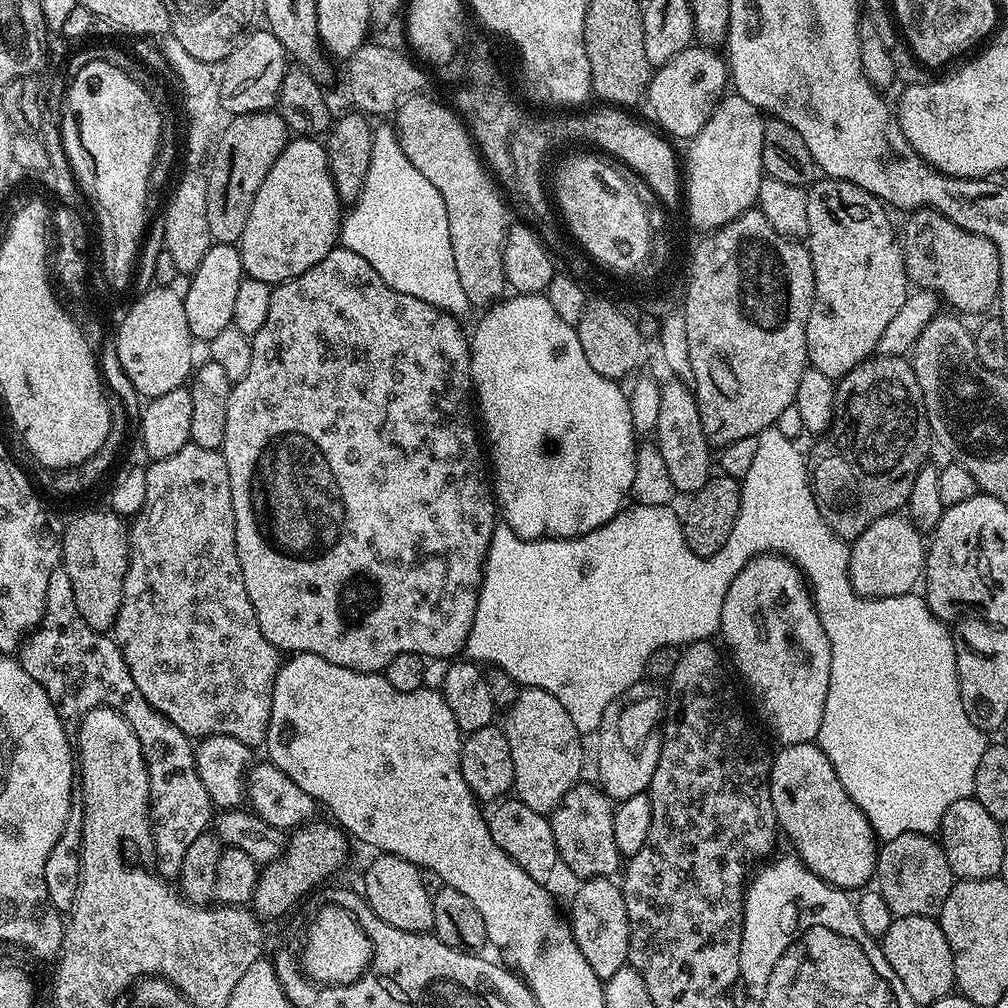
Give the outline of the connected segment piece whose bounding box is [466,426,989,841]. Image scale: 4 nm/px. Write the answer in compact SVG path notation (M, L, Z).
M774 426L762 430L757 436L758 450L755 451L754 462L751 463L750 470L747 471L742 479L742 491L740 493L740 509L738 510L738 518L734 522L734 530L730 530L730 538L726 538L726 546L722 546L722 550L718 550L712 556L699 556L690 550L690 546L684 537L684 525L678 512L675 512L675 507L663 504L662 506L646 506L645 504L633 503L631 506L621 508L619 514L614 518L610 518L610 522L606 522L598 530L594 530L585 536L577 536L575 540L557 540L555 538L545 538L543 540L527 540L522 538L516 531L508 524L503 522L497 523L494 534L490 538L490 546L488 547L488 556L484 559L484 581L480 584L480 597L476 603L476 613L474 614L474 622L470 626L470 634L468 635L468 643L466 645L466 652L473 661L483 662L485 665L493 668L500 668L510 677L511 680L516 681L517 685L525 688L537 688L538 690L546 690L546 694L554 694L554 698L558 698L558 702L562 702L562 706L566 706L566 714L570 714L570 722L574 722L574 726L582 734L592 734L597 731L602 722L602 714L606 714L606 706L610 706L610 702L614 702L626 690L630 690L630 686L634 686L645 675L644 667L647 664L647 658L653 654L654 650L660 647L677 647L687 646L692 644L695 640L708 640L715 637L720 631L720 619L722 618L722 602L726 598L726 590L730 590L730 582L734 582L734 578L738 578L738 570L742 570L742 566L746 566L746 562L753 560L755 556L762 556L766 552L774 552L777 556L784 556L787 560L791 560L793 564L799 568L800 573L812 593L812 601L816 607L818 618L822 622L822 630L826 630L826 638L832 647L830 654L830 686L826 694L826 710L822 714L822 730L818 737L820 749L826 754L826 758L830 758L830 762L834 766L834 774L838 774L838 782L842 782L842 786L846 786L846 794L850 794L850 798L862 810L862 814L866 814L866 818L872 823L872 828L875 830L877 837L881 841L889 840L890 838L898 838L898 834L906 834L907 832L922 832L925 834L932 834L939 829L942 822L942 814L946 814L946 810L950 810L950 806L954 806L954 802L958 802L962 798L972 796L974 793L974 774L978 774L978 762L982 762L982 754L988 749L989 741L986 739L985 733L978 730L978 726L974 726L974 722L970 722L970 718L966 718L966 710L962 710L962 694L960 693L960 679L956 673L956 641L953 633L950 631L949 625L945 621L940 620L933 612L928 609L928 601L920 594L909 594L907 596L891 596L890 598L874 598L871 600L869 596L860 596L854 590L854 586L848 577L848 553L850 551L849 545L838 534L834 534L834 530L830 530L830 526L826 526L826 522L822 518L822 514L816 505L816 499L812 497L812 481L810 479L810 464L802 453L796 449L798 446L796 440L786 438L786 434L782 434L782 430L778 430Z

